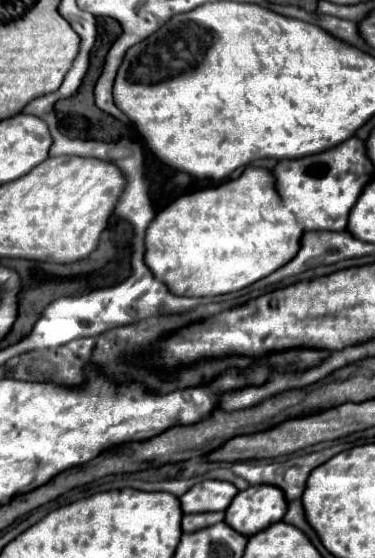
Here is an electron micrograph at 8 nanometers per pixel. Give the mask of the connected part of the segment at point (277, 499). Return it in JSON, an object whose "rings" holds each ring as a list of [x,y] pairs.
{"rings":[[[252,485],[234,497],[226,509],[224,521],[238,533],[250,537],[272,523],[282,521],[286,509],[288,503],[282,499],[282,491],[278,491],[278,487]]]}

